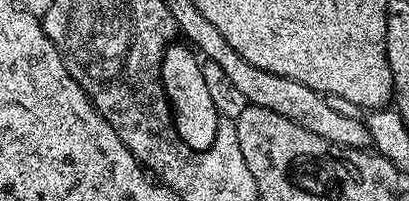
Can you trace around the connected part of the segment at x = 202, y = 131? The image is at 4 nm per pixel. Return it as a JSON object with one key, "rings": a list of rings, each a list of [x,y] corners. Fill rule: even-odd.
{"rings":[[[172,44],[168,46],[161,60],[159,78],[163,82],[163,93],[167,95],[167,104],[171,107],[173,125],[177,136],[189,148],[208,150],[217,136],[221,121],[217,108],[213,108],[213,99],[209,96],[203,75],[203,62],[200,55],[190,45]]]}

